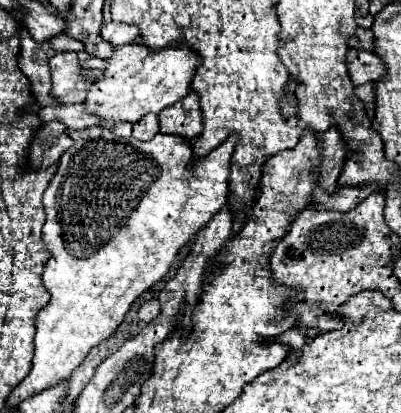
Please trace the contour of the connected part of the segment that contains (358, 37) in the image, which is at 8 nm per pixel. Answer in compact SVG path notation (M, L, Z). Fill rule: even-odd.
M358 28L358 32L352 38L348 38L348 40L350 40L348 44L354 46L354 48L358 48L358 50L372 52L372 48L374 48L374 34L368 28Z

